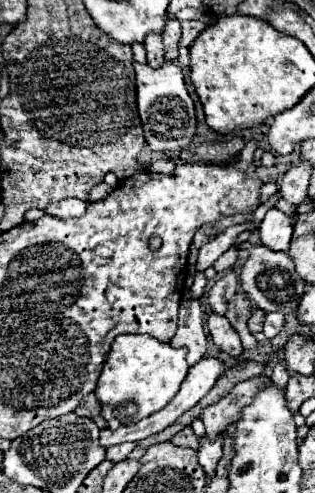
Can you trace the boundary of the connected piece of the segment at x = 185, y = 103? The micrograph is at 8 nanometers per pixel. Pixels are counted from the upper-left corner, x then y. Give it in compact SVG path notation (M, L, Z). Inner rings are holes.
M166 62L158 70L154 70L148 64L134 64L134 70L136 70L138 112L140 112L146 144L154 152L184 150L196 134L196 110L184 84L182 68L176 66L174 62Z

